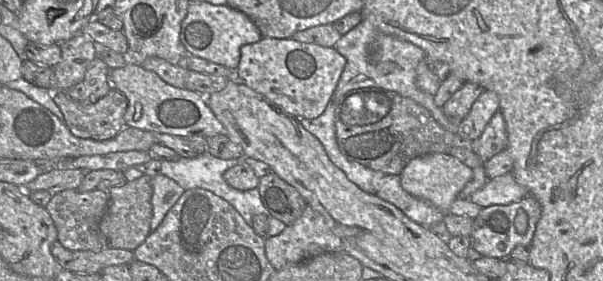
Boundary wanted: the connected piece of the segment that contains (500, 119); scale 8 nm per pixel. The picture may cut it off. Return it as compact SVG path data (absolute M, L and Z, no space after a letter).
M498 110L481 136L472 141L472 147L482 161L486 162L502 150L507 149L507 145L508 137L505 119L502 112Z

